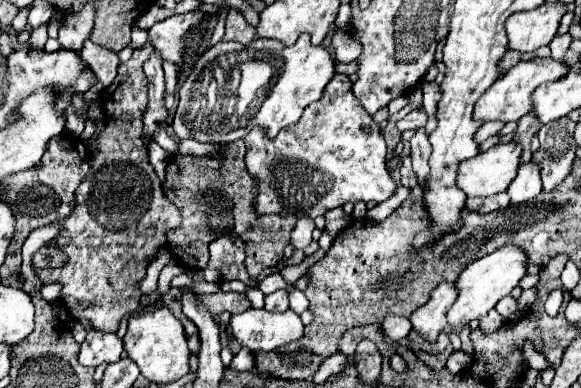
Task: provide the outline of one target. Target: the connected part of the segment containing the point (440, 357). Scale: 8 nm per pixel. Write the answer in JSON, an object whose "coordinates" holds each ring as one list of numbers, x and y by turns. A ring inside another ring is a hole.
{"coordinates":[[448,346,446,350,442,350,440,354,428,354,428,352,416,352,418,354,418,358,428,366,428,368,434,368,434,370,440,370,440,368,444,368,446,366,446,360,450,358,450,354,452,354,454,350,452,350,452,346]]}

